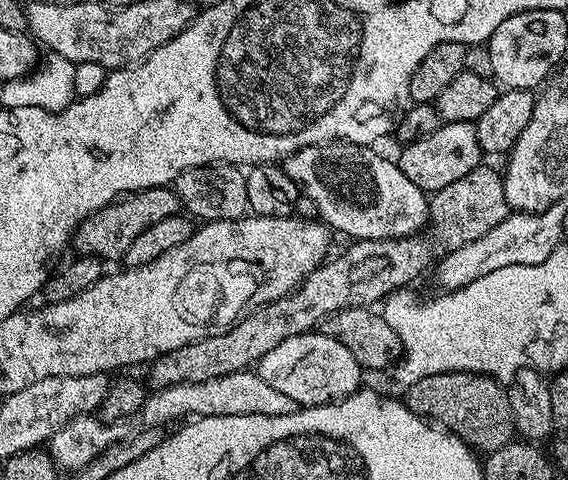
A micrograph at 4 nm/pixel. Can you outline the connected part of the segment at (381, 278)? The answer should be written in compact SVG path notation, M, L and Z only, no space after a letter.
M480 165L472 169L472 173L464 173L460 181L452 181L452 185L444 185L444 189L429 196L428 226L424 233L408 235L404 239L359 239L351 242L343 255L335 259L334 256L327 258L295 291L248 313L248 317L232 325L232 329L216 337L192 341L153 360L149 386L157 389L181 383L212 381L212 377L224 377L228 373L253 368L264 357L264 353L276 349L280 341L307 335L325 324L329 315L353 307L373 308L393 291L409 288L410 282L430 262L431 266L443 255L484 237L488 229L496 229L496 225L500 225L500 221L511 214L504 197L503 176L486 166Z

